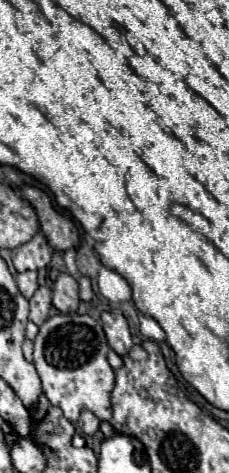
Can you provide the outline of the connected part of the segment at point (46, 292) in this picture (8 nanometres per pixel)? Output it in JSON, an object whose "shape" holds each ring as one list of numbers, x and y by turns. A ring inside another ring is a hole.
{"shape":[[40,286,36,294,30,298,30,320,40,326,46,322,52,308,52,290,48,286]]}

